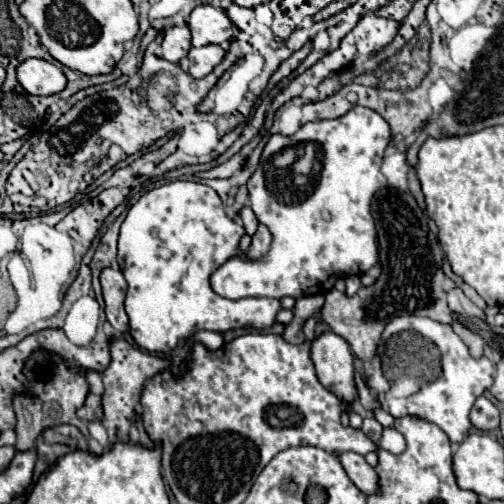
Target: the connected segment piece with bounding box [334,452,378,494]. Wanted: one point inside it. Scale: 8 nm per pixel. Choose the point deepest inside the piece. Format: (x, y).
(359, 471)

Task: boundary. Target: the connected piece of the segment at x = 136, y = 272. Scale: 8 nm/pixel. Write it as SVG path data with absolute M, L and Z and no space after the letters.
M168 182L160 188L144 194L128 212L118 238L118 264L128 282L126 294L126 314L130 318L130 334L134 342L148 352L170 352L182 344L188 336L198 330L226 332L230 328L256 326L262 330L264 324L256 324L256 298L246 300L246 320L244 320L244 300L226 300L210 288L210 274L226 260L240 254L240 238L244 228L232 222L222 206L220 196L206 184L200 182Z

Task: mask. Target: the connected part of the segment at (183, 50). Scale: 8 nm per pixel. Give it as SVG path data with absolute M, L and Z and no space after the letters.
M176 24L164 30L162 58L166 58L168 62L180 62L188 54L190 46L190 30L186 24Z

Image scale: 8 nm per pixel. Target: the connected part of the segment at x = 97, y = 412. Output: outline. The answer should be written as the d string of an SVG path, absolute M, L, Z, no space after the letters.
M88 394L84 406L82 406L76 414L78 414L80 420L88 420L88 422L92 422L92 420L102 420L100 396L96 396L96 394Z

